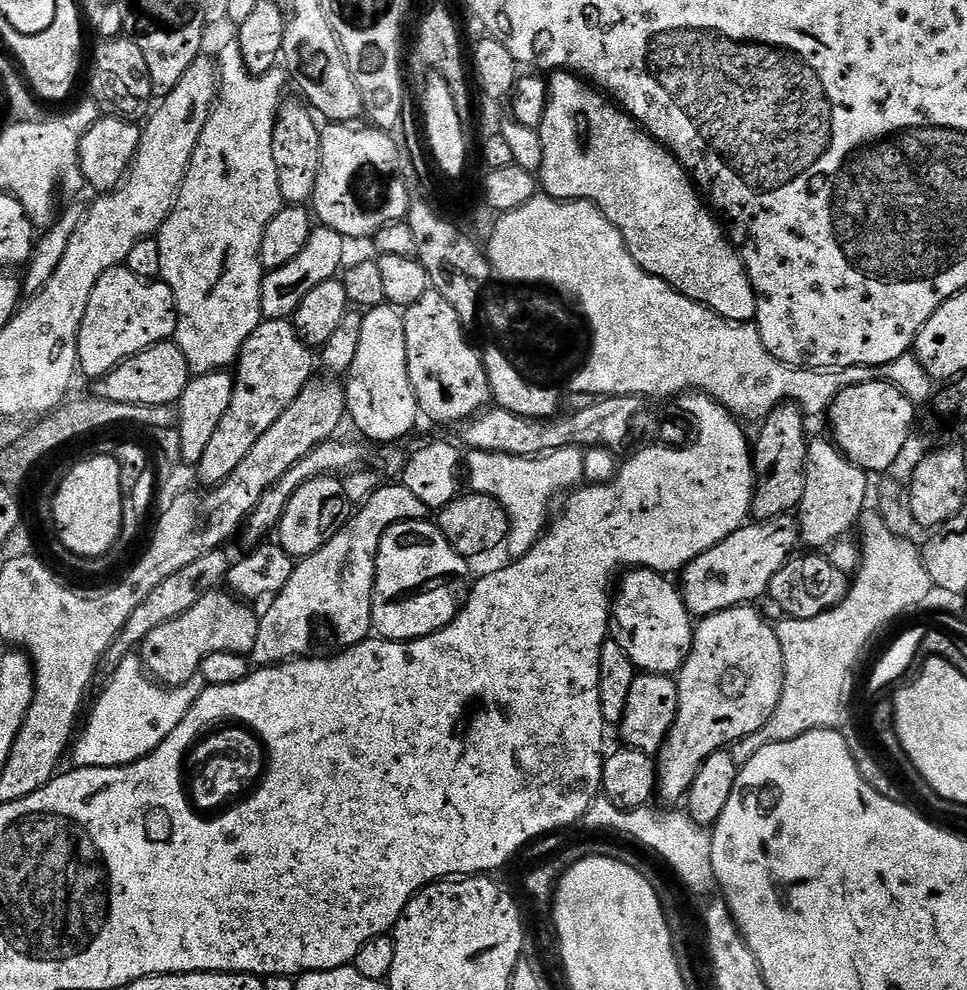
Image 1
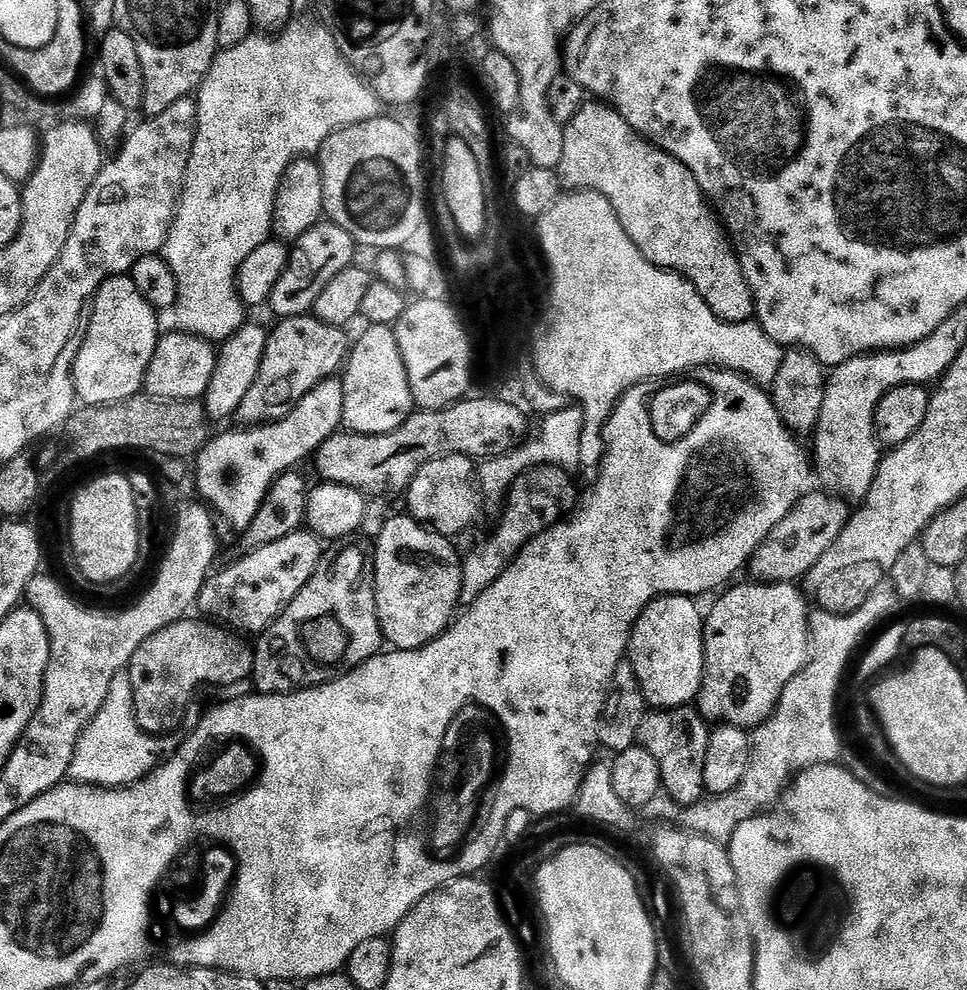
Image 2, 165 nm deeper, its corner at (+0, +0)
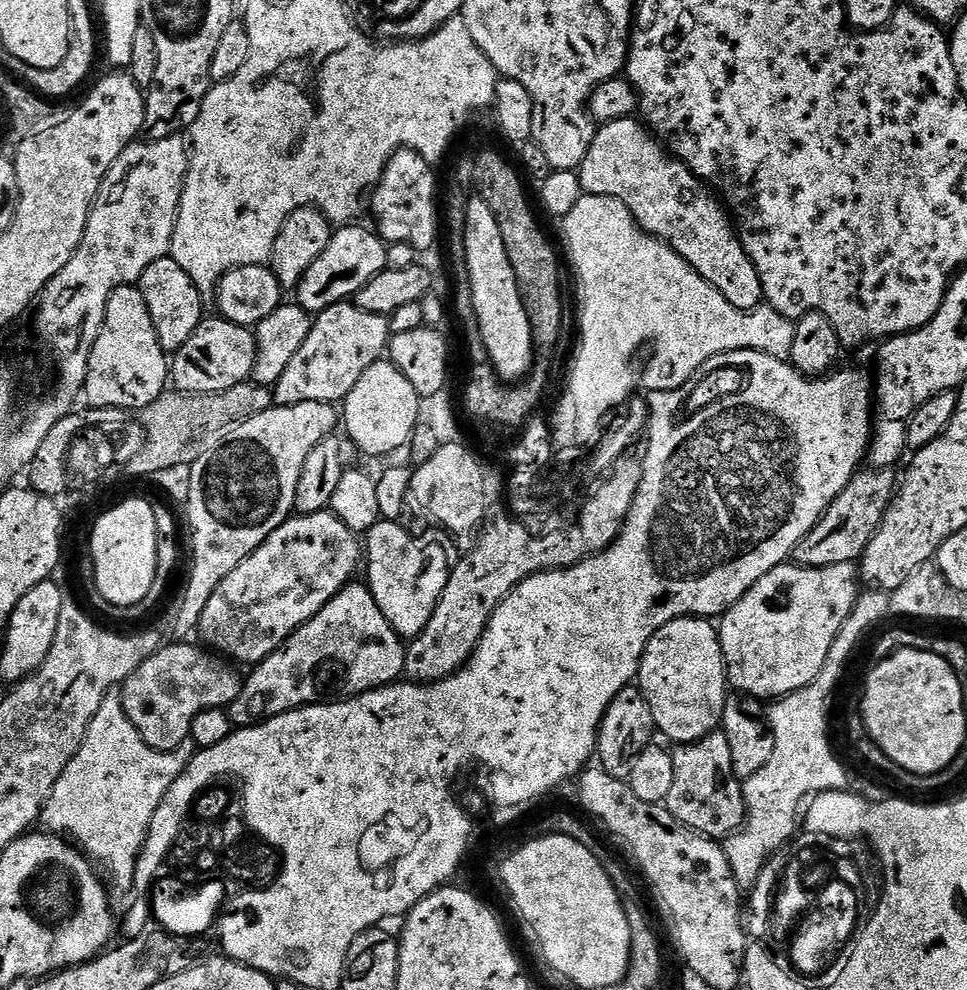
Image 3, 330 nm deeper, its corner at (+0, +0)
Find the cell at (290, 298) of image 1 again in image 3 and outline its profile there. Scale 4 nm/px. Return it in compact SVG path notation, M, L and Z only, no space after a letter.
M340 226L333 231L326 250L314 258L294 289L295 303L310 314L351 301L370 278L388 267L388 244L375 231L352 227L356 226Z

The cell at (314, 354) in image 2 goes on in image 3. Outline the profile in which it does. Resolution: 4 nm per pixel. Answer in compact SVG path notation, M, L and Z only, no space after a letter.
M355 303L335 304L315 313L306 340L298 346L294 358L290 358L290 364L274 385L275 403L281 408L293 408L302 402L331 405L342 402L364 371L385 355L389 339L389 317L370 314Z

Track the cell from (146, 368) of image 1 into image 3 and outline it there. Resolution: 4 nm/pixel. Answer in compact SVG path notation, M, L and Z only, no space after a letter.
M205 318L182 346L170 356L170 384L178 392L217 392L245 383L256 361L253 329L243 328L223 318Z

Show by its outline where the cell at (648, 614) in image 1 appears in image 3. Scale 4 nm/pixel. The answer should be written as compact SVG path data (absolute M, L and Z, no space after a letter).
M685 618L672 620L658 629L650 638L640 659L638 687L650 706L650 714L656 723L656 732L672 740L673 745L689 744L717 731L724 714L724 702L730 695L717 625L708 618Z

